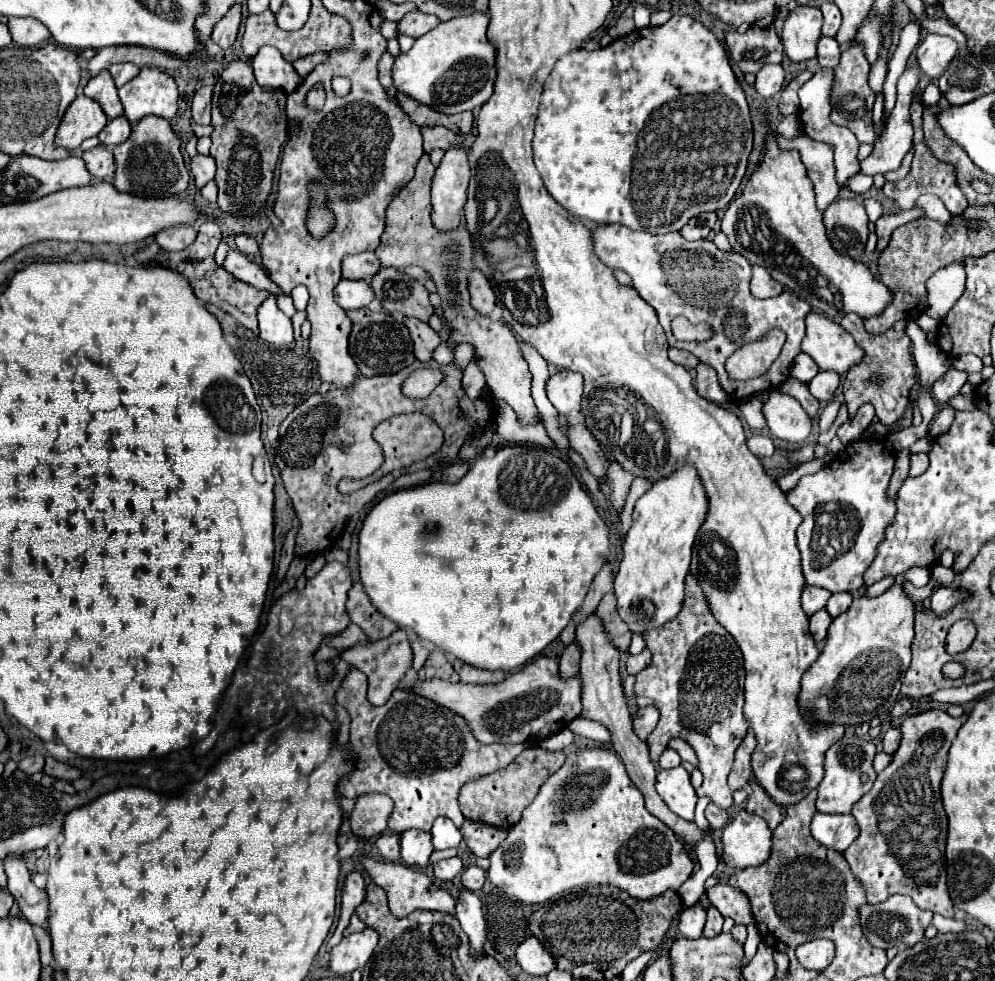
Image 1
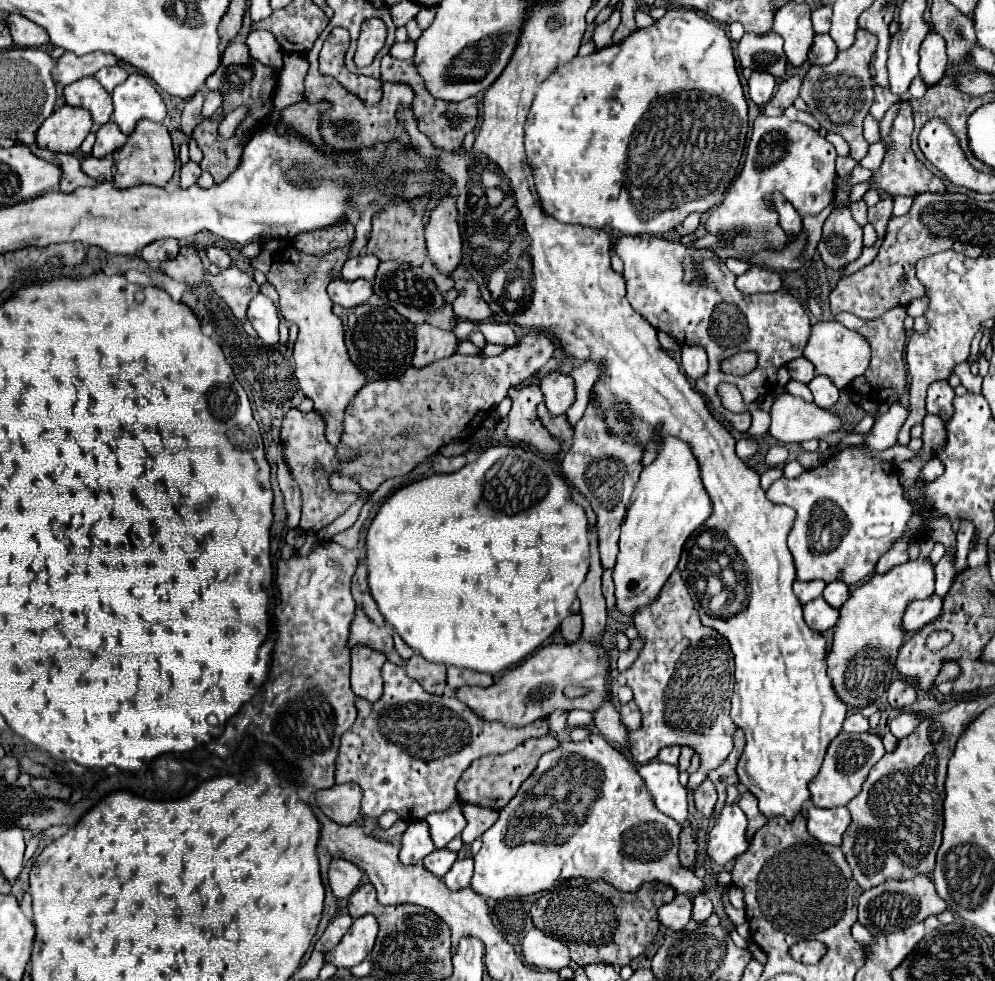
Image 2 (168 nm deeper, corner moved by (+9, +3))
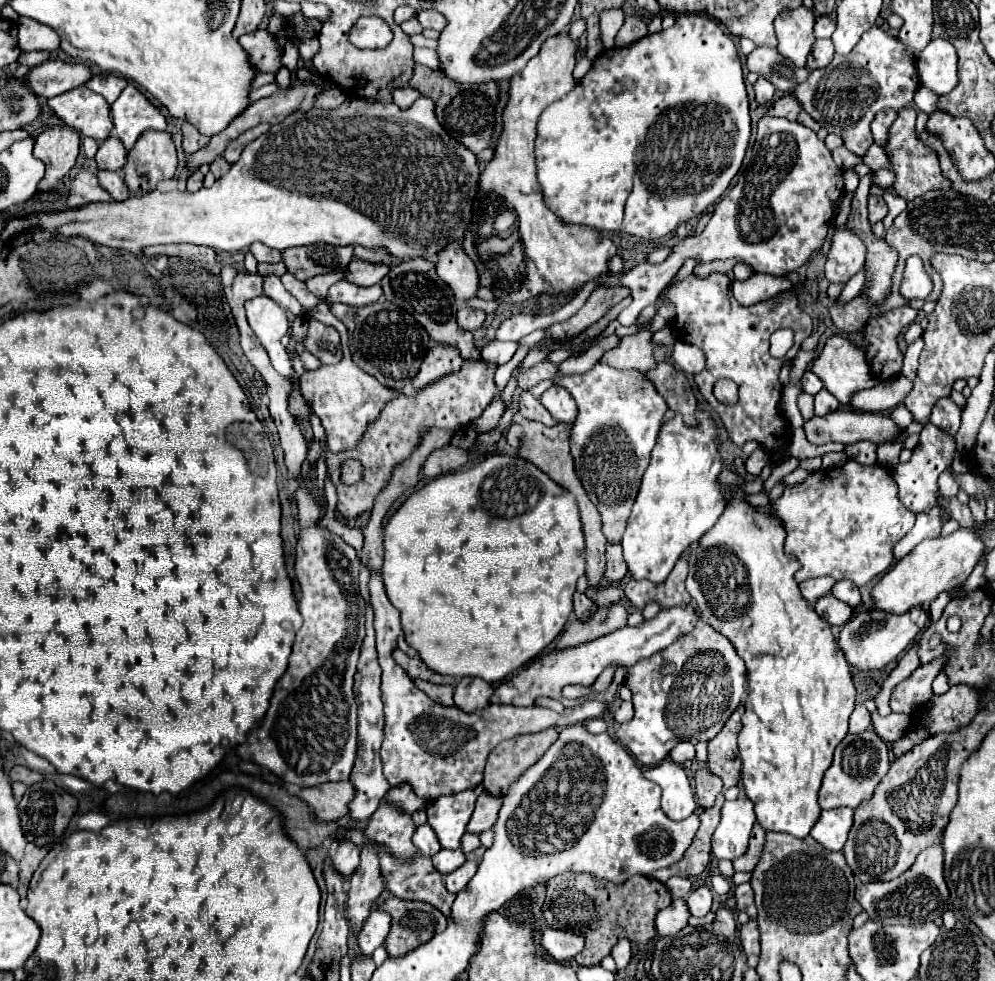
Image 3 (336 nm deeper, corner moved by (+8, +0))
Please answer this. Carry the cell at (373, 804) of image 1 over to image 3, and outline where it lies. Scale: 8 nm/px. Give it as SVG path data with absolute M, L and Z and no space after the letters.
M352 781L342 783L322 783L318 787L302 789L298 797L306 801L318 821L338 821L348 815L348 805L354 799L356 789Z

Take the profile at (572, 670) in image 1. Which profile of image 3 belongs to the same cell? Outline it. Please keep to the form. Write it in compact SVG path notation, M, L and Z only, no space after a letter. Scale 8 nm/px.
M584 593L574 595L574 615L576 615L576 619L586 621L594 615L594 611L596 611L596 605L594 605L592 599L588 599Z

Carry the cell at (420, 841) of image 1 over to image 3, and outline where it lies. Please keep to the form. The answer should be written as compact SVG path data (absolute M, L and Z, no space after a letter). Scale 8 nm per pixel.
M424 823L424 825L420 825L420 827L416 829L416 833L414 833L414 837L412 837L412 843L414 843L414 847L416 847L422 855L426 855L426 857L432 857L434 853L440 851L440 843L438 843L438 839L436 839L436 833L432 831L432 827L430 827L428 823Z

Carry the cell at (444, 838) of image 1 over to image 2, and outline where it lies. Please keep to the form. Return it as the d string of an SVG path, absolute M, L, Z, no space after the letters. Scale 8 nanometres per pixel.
M455 800L453 808L445 810L445 812L435 812L429 814L427 818L429 830L431 830L431 840L435 844L435 848L445 848L455 836L459 836L459 832L465 828L465 816L463 816L463 802Z

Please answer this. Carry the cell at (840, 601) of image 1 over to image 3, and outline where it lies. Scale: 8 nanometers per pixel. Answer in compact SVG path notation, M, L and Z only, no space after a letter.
M836 581L836 585L832 587L832 595L834 595L836 599L840 599L842 603L850 605L852 609L860 603L860 591L858 591L858 587L856 587L854 583L850 583L850 581Z

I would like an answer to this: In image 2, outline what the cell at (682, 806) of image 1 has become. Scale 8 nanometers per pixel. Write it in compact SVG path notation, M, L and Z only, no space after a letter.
M653 760L645 766L641 766L639 774L647 782L647 788L653 794L657 808L663 814L667 814L673 820L683 824L689 816L689 812L687 812L687 788L679 782L677 766Z

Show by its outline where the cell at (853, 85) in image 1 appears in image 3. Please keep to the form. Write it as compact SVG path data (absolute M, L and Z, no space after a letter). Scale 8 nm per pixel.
M874 25L848 55L834 55L830 65L810 71L808 79L794 89L794 97L802 103L804 111L820 123L820 127L840 135L844 147L850 149L850 145L872 145L870 123L876 111L894 107L898 112L908 106L918 85L920 79L914 71L914 61L906 55L902 43Z

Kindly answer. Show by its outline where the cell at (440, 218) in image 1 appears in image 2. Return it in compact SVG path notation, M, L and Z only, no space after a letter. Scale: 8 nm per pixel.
M451 194L439 200L439 206L431 210L429 224L425 228L427 254L433 266L451 276L461 266L461 232L457 226L457 208Z

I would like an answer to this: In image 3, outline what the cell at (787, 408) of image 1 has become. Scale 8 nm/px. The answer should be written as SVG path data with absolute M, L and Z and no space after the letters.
M832 411L824 417L814 415L812 419L804 421L806 439L814 445L824 443L842 443L850 445L862 439L882 443L894 439L900 429L894 427L894 421L880 413L864 413L864 411Z

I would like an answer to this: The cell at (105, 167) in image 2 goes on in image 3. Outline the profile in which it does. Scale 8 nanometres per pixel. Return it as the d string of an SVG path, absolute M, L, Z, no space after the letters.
M98 171L98 183L102 189L106 189L114 201L120 201L120 199L126 199L130 197L130 191L128 187L124 185L124 179L118 171Z

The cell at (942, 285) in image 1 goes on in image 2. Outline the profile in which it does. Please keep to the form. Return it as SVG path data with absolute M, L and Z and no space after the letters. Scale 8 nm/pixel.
M927 296L913 300L913 302L907 306L907 312L909 312L911 318L917 318L917 316L923 316L925 308L927 308Z

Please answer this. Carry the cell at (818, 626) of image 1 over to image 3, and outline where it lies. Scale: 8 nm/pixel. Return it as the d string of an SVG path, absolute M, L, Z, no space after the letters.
M824 595L822 599L818 599L814 603L814 611L832 627L842 627L842 623L846 623L852 617L852 609L838 601L834 595Z

